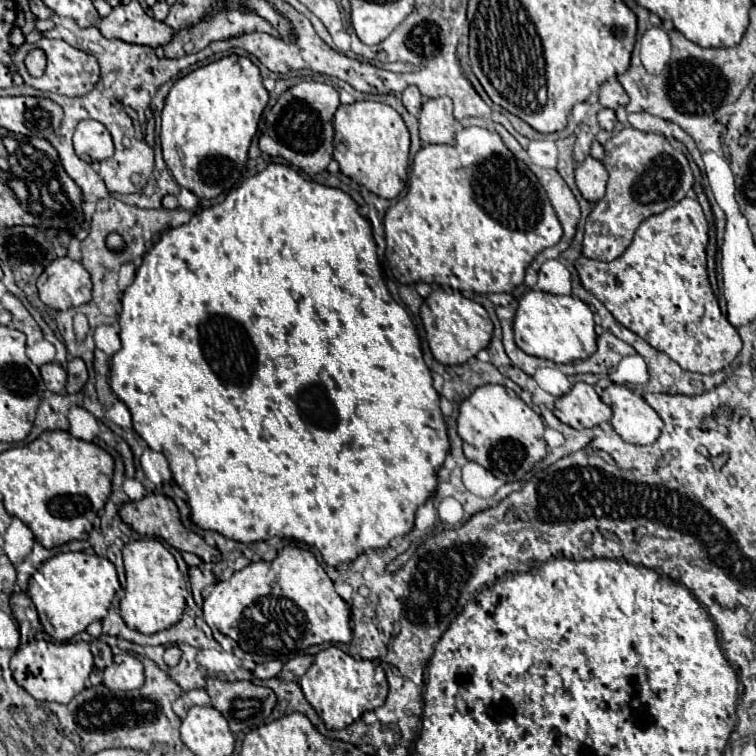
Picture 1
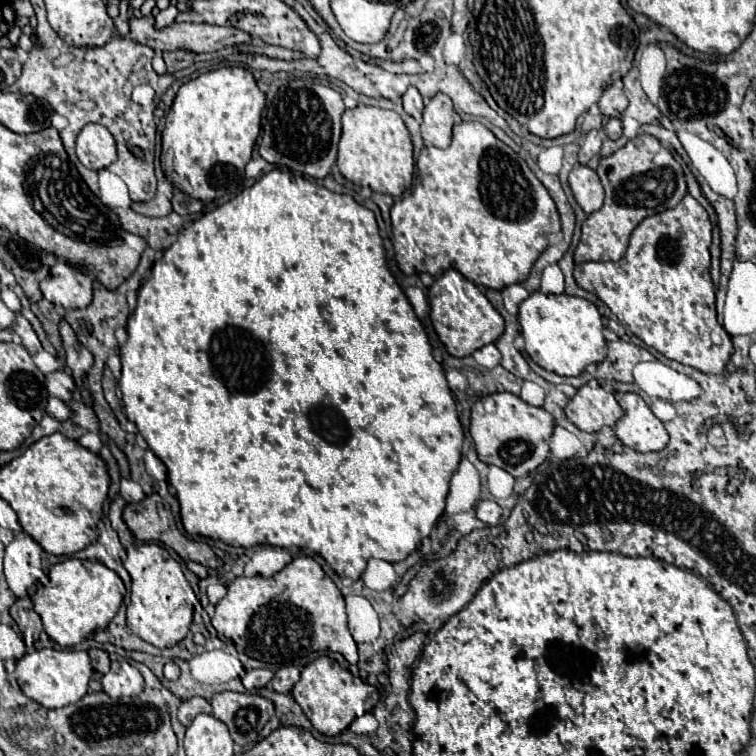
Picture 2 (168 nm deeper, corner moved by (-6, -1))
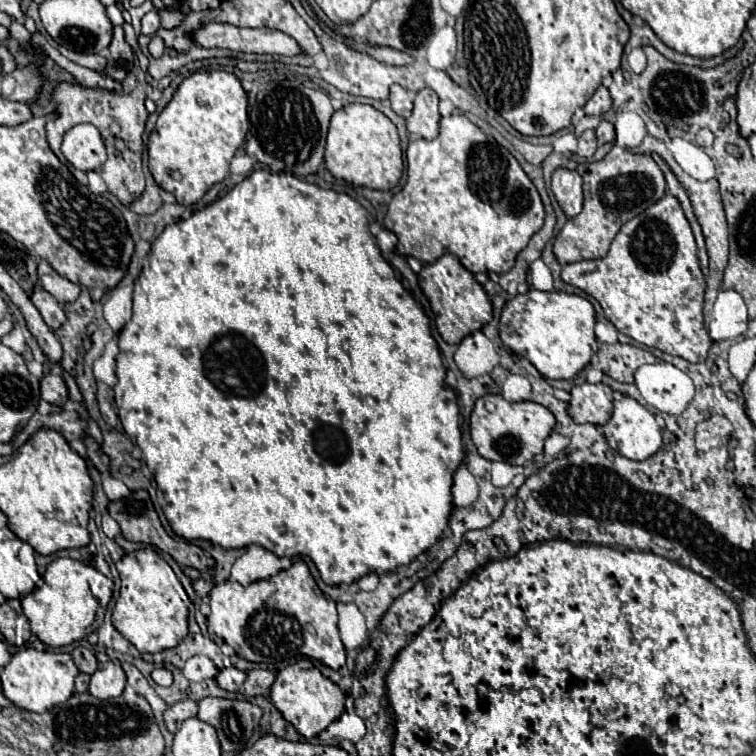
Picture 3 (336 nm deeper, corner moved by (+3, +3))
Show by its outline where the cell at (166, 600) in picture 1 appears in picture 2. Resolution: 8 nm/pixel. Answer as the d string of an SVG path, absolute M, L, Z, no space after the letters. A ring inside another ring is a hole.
M131 536L121 538L121 542L127 550L125 568L133 580L131 602L127 606L127 626L137 636L159 648L181 642L189 632L193 620L193 604L197 602L191 584L181 570L181 564L171 558L171 554L163 546L155 542L137 544Z

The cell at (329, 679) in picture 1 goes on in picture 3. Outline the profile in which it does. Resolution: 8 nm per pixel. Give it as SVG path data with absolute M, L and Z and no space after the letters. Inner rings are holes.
M302 658L280 670L270 688L268 698L284 716L284 720L288 720L304 738L314 738L322 730L326 730L330 722L334 722L344 712L346 704L346 694L332 680L324 678L308 658Z

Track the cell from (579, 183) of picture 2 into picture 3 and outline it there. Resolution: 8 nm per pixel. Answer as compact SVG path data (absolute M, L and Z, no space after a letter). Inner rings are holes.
M558 168L552 174L552 192L562 208L562 212L572 218L582 210L584 194L582 194L582 178L578 172Z

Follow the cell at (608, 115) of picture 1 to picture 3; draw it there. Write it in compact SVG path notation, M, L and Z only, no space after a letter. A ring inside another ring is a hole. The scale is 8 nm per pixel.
M602 120L600 126L596 128L596 136L598 136L598 144L614 142L614 126L608 120Z

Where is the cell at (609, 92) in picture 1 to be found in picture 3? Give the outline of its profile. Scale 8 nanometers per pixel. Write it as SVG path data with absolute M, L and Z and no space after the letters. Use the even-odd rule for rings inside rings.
M600 86L600 88L594 92L594 96L586 102L586 106L584 106L582 110L584 110L586 116L598 116L598 118L602 118L602 116L610 110L610 106L612 106L610 92L608 92L604 86Z

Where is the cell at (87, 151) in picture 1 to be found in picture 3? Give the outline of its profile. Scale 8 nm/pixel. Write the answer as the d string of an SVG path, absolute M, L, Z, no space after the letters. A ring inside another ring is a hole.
M92 124L70 128L62 140L64 158L78 170L98 170L106 162L106 148L100 132Z

